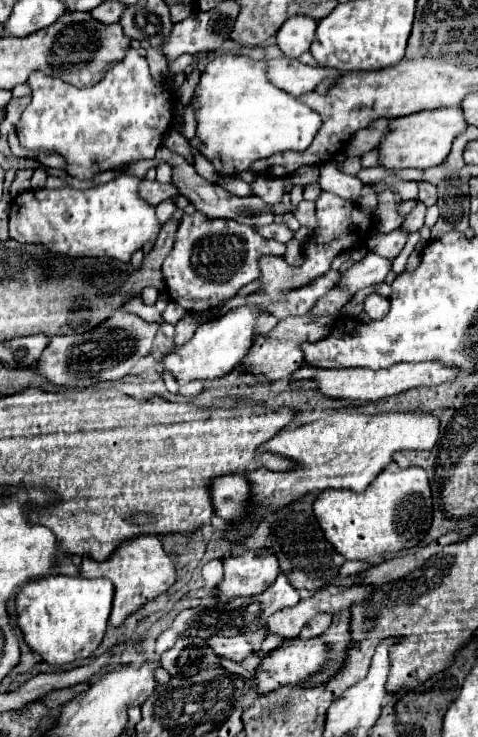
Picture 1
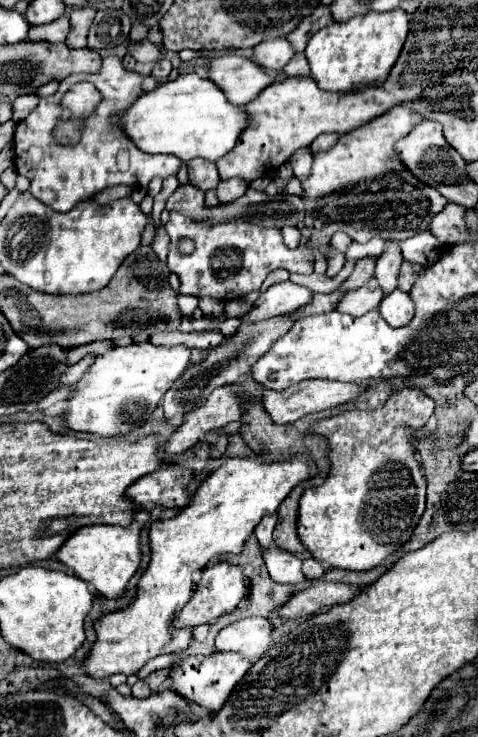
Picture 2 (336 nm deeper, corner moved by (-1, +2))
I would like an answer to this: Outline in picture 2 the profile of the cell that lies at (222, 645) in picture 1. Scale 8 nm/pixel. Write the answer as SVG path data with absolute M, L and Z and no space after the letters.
M305 454L271 464L261 462L257 456L227 458L221 468L201 482L187 508L175 518L157 520L149 526L151 560L137 584L137 596L125 608L109 612L95 622L97 640L83 662L83 672L91 678L109 678L117 672L129 676L137 674L147 660L159 654L185 650L191 642L191 628L179 630L173 626L173 620L193 594L195 572L201 572L209 558L227 552L239 554L263 514L273 514L299 482L315 474L315 462Z

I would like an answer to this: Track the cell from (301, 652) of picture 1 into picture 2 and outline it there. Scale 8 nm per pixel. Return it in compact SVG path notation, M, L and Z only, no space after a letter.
M215 652L211 656L189 656L185 660L175 662L173 668L169 670L171 690L179 692L179 696L183 696L189 702L195 702L211 712L217 712L229 698L235 684L247 674L249 668L251 668L251 662L235 652Z

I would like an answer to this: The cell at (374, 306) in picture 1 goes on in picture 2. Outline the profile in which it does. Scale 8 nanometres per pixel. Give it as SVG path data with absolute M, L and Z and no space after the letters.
M393 290L391 294L387 294L387 296L381 300L379 312L381 312L381 316L387 320L389 326L401 328L401 326L407 326L407 324L413 320L415 304L413 304L413 300L411 300L411 296L409 296L407 292Z

